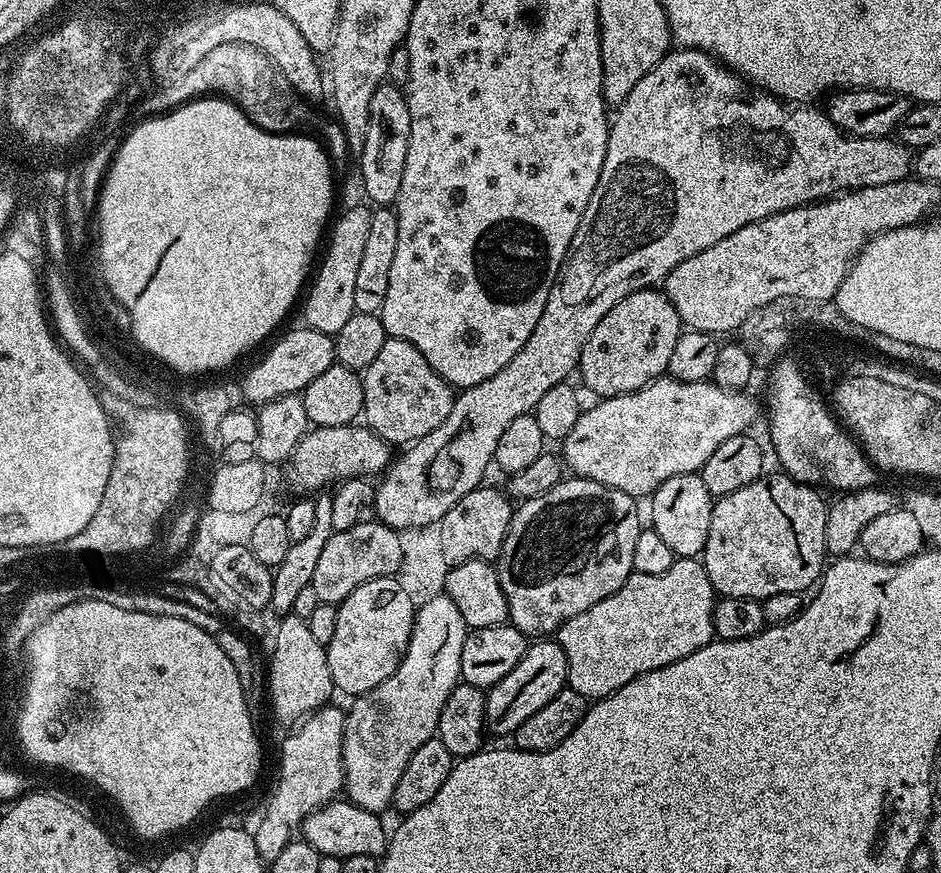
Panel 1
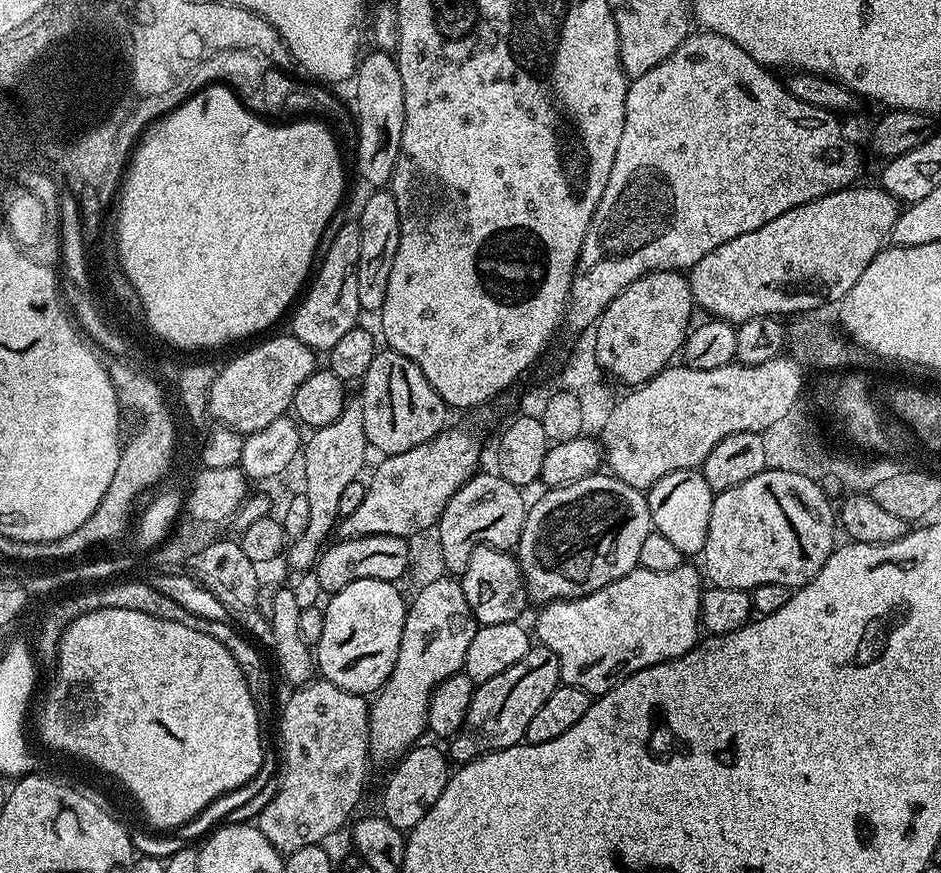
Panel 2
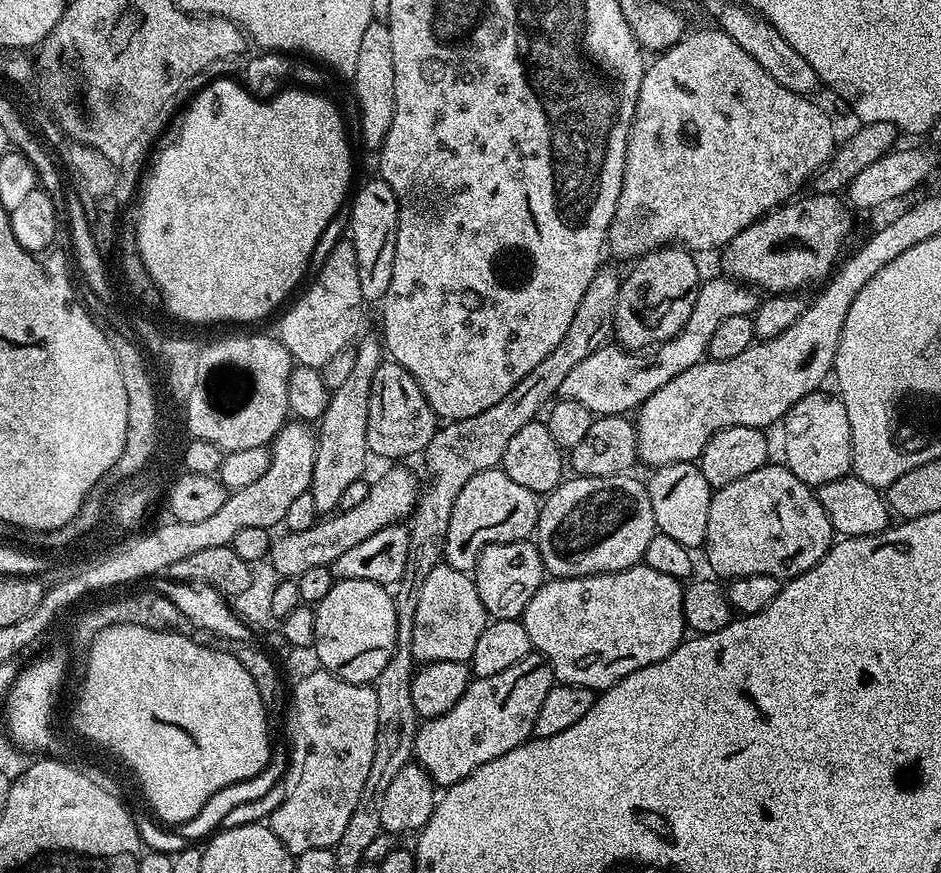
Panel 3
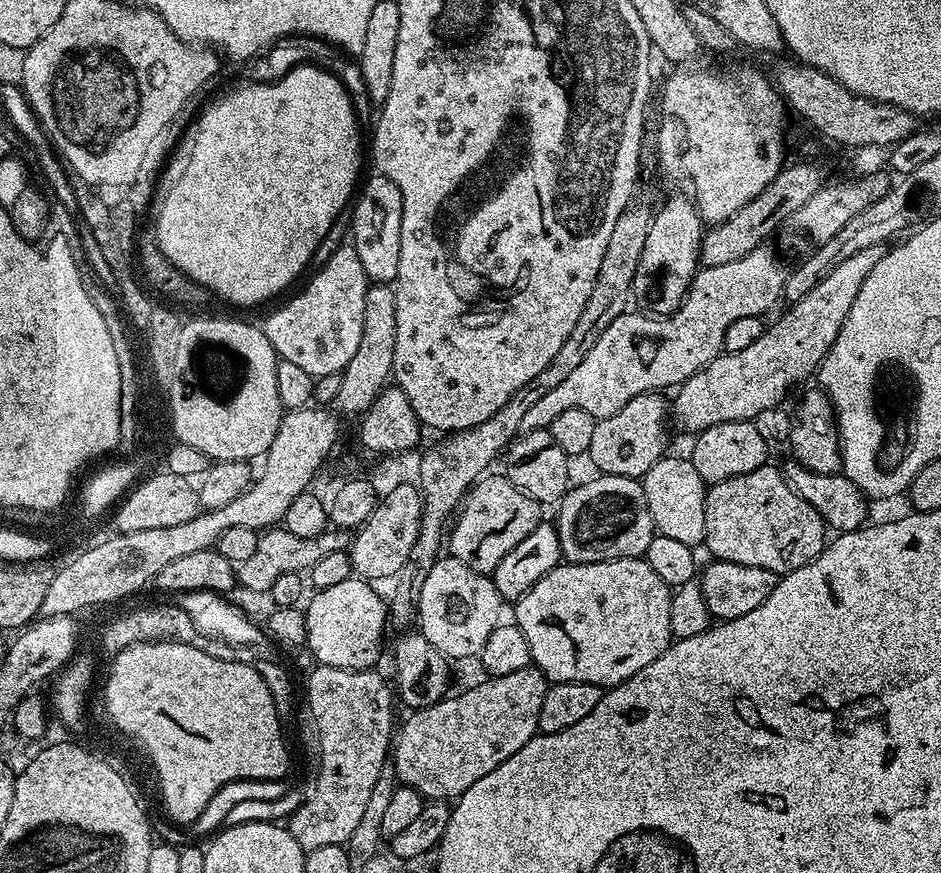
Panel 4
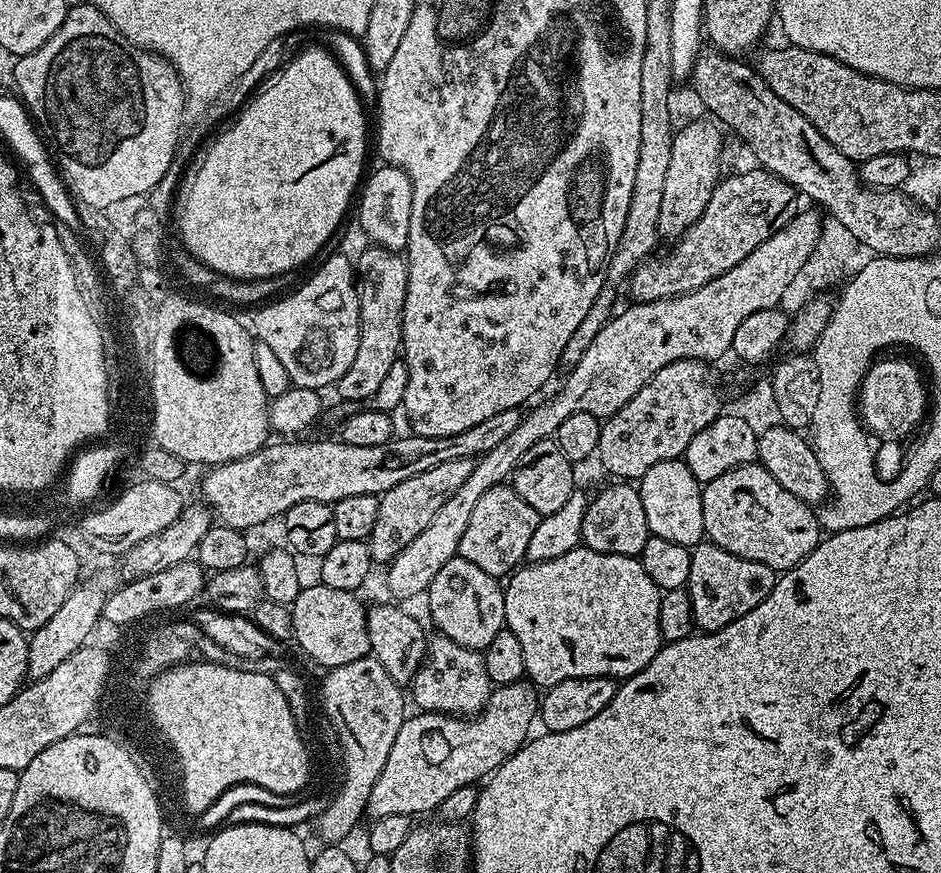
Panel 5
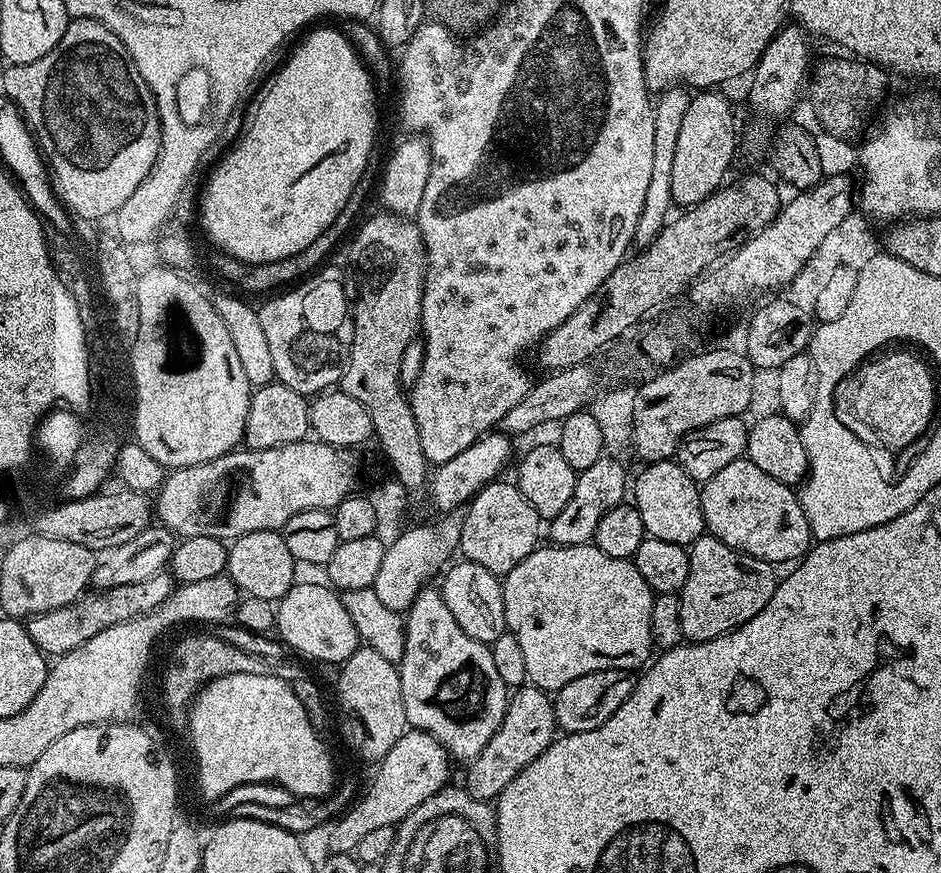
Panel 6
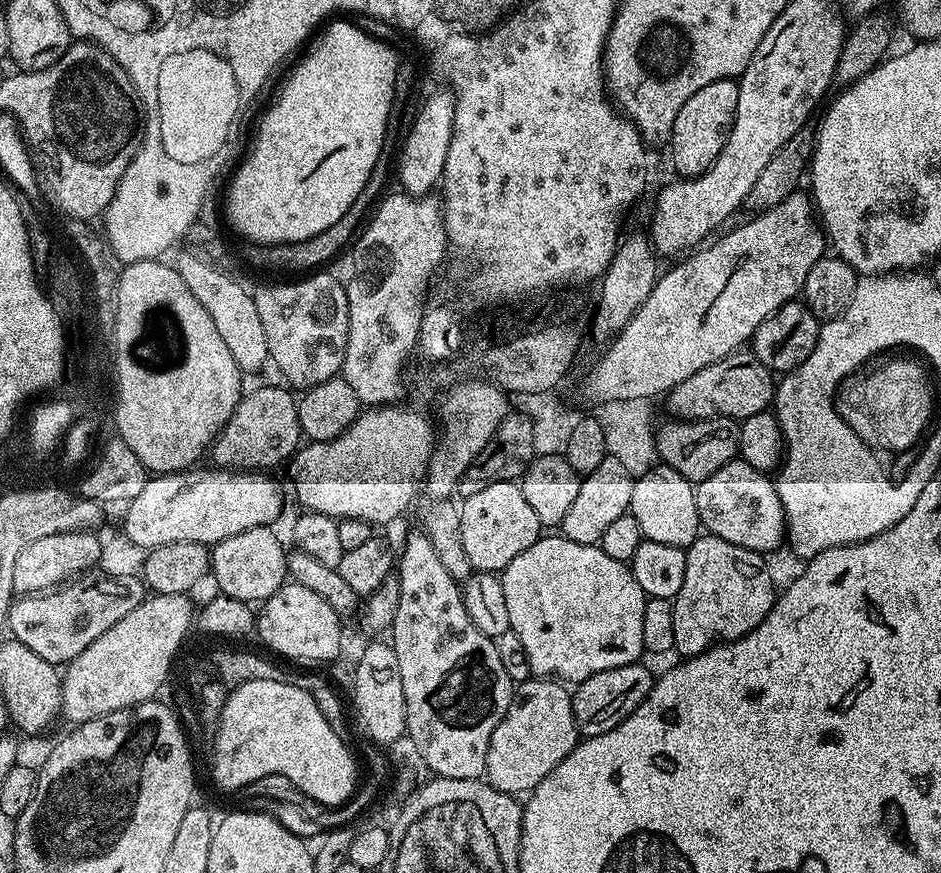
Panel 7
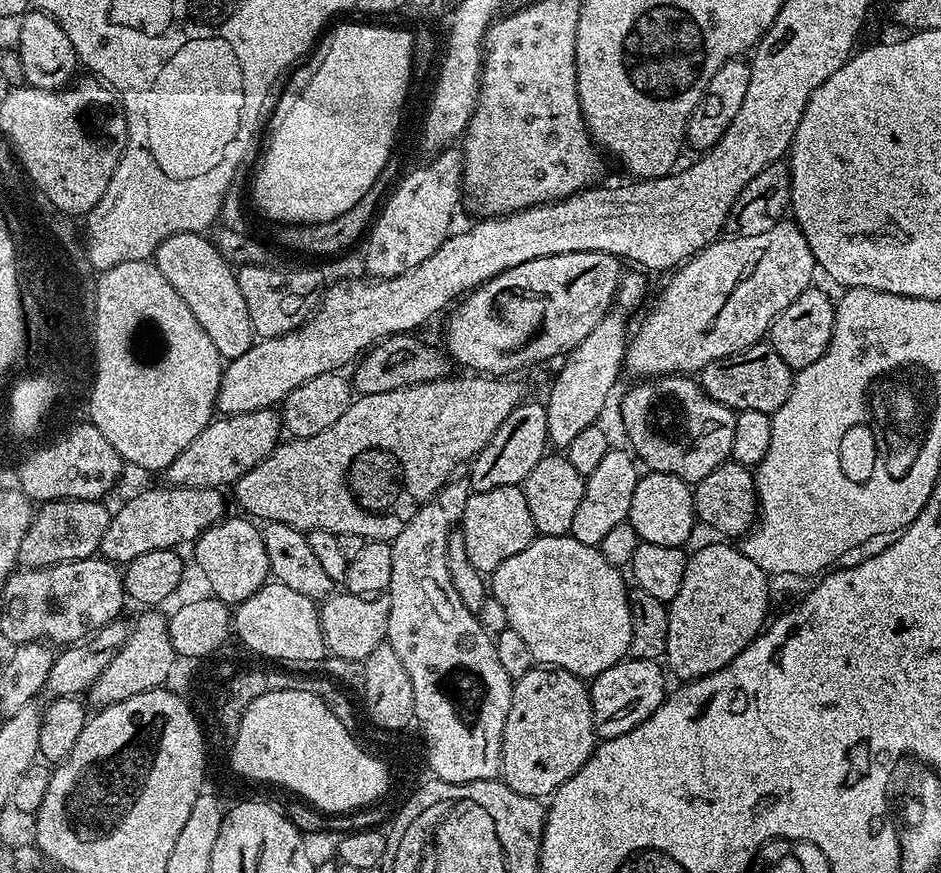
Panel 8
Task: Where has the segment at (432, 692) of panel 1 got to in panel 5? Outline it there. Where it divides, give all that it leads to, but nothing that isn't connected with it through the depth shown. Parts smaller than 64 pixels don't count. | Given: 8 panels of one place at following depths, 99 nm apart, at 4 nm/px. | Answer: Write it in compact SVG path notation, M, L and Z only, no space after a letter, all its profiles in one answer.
M460 555L446 562L446 566L434 574L434 582L430 582L426 593L427 600L428 612L436 623L435 631L458 642L458 646L482 650L490 646L494 634L505 631L504 589L501 581L486 574L486 570L478 570L474 562L466 562Z

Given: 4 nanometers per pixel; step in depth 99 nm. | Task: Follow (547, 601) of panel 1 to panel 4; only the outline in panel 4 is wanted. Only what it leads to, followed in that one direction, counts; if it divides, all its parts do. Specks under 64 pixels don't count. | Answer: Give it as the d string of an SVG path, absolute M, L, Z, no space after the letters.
M593 475L593 480L585 484L569 487L568 493L558 505L560 513L554 517L561 557L569 564L585 564L586 562L602 562L613 560L619 556L643 557L650 546L654 535L650 506L646 506L644 485L639 479L630 476Z

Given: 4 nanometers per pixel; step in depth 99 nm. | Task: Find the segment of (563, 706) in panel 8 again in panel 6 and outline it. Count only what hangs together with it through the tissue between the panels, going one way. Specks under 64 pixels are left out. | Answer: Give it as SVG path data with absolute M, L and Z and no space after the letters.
M521 686L511 693L508 709L498 730L467 765L468 777L462 780L462 784L474 798L495 801L502 790L510 786L510 782L514 782L514 778L518 778L518 774L526 770L526 766L530 766L530 762L534 762L534 758L541 756L557 739L552 701L553 697L549 693L535 686Z

